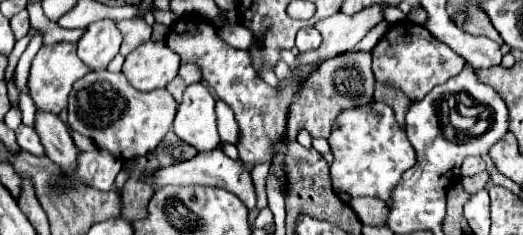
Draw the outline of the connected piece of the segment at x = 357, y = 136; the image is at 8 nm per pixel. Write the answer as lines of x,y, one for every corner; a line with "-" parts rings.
376,101
368,107
354,107
340,113
328,143
334,155
334,163
330,165
334,191
346,191
352,197
378,197
388,201
400,175
416,161
416,153
406,133
398,127
392,109

